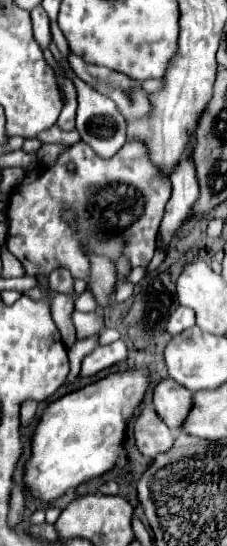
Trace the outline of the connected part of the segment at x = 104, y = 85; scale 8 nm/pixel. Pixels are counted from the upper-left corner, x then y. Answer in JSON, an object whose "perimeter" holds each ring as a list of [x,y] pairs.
{"perimeter":[[[74,52],[68,54],[68,62],[80,80],[84,80],[90,88],[94,88],[100,94],[106,94],[110,100],[114,100],[126,120],[140,118],[150,112],[150,102],[148,102],[146,92],[142,90],[140,82],[128,78],[126,74],[120,74],[120,72],[114,72],[114,70],[108,70],[102,66],[86,64]]]}

